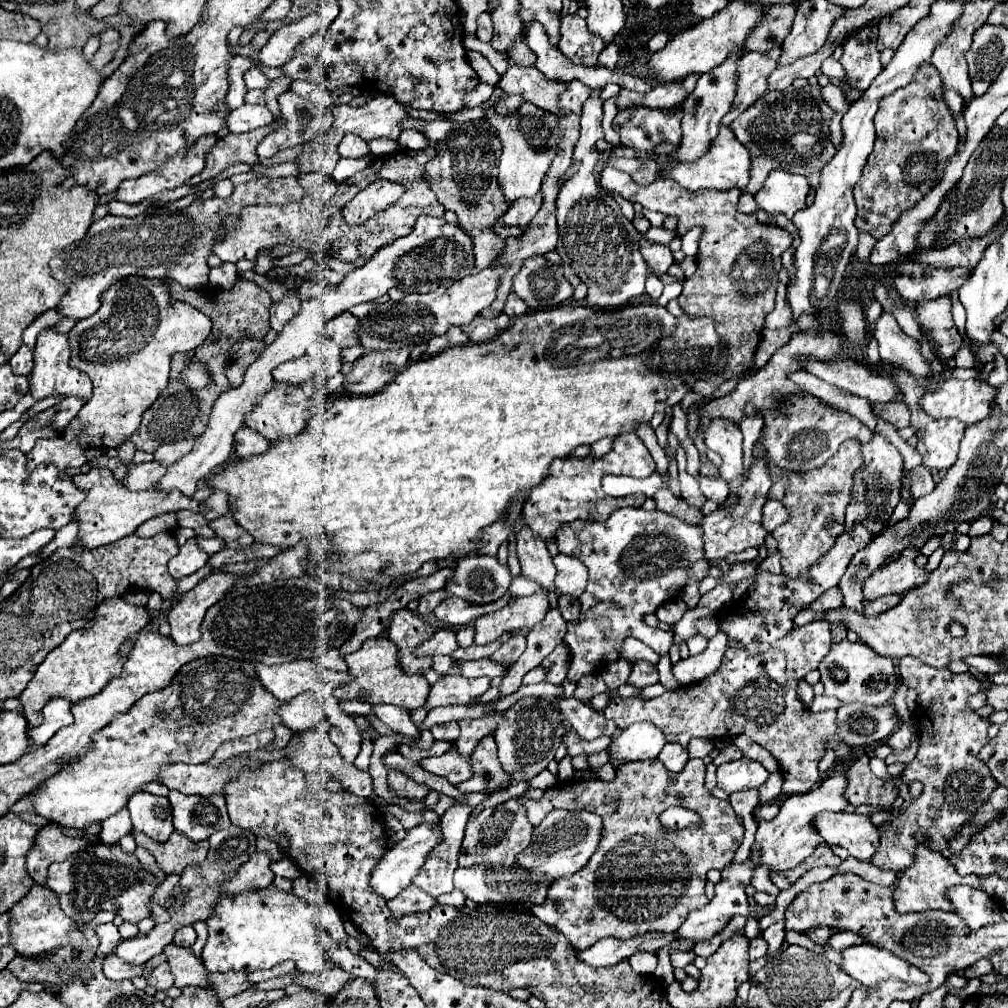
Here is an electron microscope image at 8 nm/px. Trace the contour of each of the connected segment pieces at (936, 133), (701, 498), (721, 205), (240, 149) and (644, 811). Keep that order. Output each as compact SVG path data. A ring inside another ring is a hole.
M931 63L919 67L919 75L907 87L879 101L875 131L875 149L863 169L861 181L855 185L855 225L859 231L873 235L873 239L881 239L905 209L913 207L939 183L949 157L959 147L955 119L943 99L943 79L939 79L939 71Z
M677 447L677 465L679 465L679 481L681 481L681 495L683 495L683 499L685 499L691 507L701 509L707 499L705 499L705 495L699 491L697 479L691 477L691 475L685 471L685 449L683 449L683 447Z
M613 167L603 169L601 185L619 193L631 203L641 203L647 209L677 215L679 235L685 235L695 225L701 225L705 229L697 253L697 271L693 273L693 277L685 279L683 291L677 301L689 317L711 317L715 321L717 335L721 339L721 355L725 357L725 367L707 379L699 379L693 391L697 395L707 397L723 381L747 373L753 365L753 357L761 339L759 331L763 329L763 319L775 307L781 253L791 247L791 235L777 225L759 223L753 213L739 213L739 189L687 191L671 179L655 179L649 185L637 185L627 173Z
M279 121L277 125L259 127L259 129L253 129L247 133L239 133L239 135L229 133L227 137L219 139L205 157L205 169L199 175L191 177L187 181L187 185L199 185L203 181L209 181L209 179L217 177L221 171L225 171L227 167L237 165L237 163L249 163L249 165L257 163L255 149L257 149L259 141L281 125L283 125L283 121Z
M647 759L621 765L615 771L615 779L609 783L601 779L585 781L571 777L565 783L559 781L557 785L549 787L541 799L519 797L527 811L527 821L533 827L541 823L543 813L553 811L553 805L563 805L571 811L587 809L603 819L603 839L599 841L599 847L595 849L595 855L591 855L587 867L571 877L551 883L547 901L531 907L531 913L543 923L557 927L557 931L563 933L579 951L591 947L601 937L631 939L647 931L677 931L691 909L699 909L709 903L705 897L707 871L721 871L731 863L745 831L743 821L735 815L729 801L719 801L705 789L705 774L706 765L701 759L691 759L679 773L667 771L657 759ZM671 805L697 811L701 817L699 825L685 827L683 831L667 831L667 827L663 827L659 821L659 815Z

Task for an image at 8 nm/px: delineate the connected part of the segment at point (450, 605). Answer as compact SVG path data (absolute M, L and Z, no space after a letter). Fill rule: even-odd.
M505 595L503 599L487 603L487 605L471 605L459 597L447 597L447 599L443 599L443 603L439 603L439 607L435 607L433 617L445 625L463 627L463 625L473 623L477 617L503 607L509 599L511 599L511 595Z

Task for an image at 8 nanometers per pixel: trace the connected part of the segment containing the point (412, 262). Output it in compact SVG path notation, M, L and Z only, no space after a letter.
M421 215L407 237L401 237L395 243L379 249L363 267L357 267L345 275L339 287L329 289L323 287L322 283L304 281L298 291L303 305L309 305L310 301L312 303L321 296L321 315L325 321L329 321L353 305L379 299L391 287L399 287L403 293L427 293L441 285L455 283L471 273L475 273L473 239L459 225Z

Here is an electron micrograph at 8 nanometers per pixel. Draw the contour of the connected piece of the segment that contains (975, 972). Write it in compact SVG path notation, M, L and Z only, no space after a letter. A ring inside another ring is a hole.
M983 959L983 961L979 961L979 963L971 965L971 967L967 967L967 969L965 969L965 975L967 975L967 977L979 977L979 975L989 973L989 971L993 971L993 967L991 967L989 961Z

